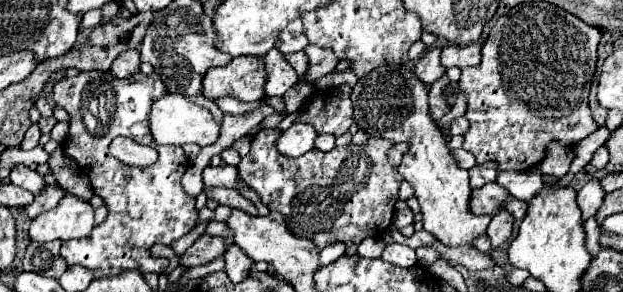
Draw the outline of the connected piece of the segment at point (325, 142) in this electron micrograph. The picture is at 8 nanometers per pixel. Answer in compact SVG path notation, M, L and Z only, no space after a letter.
M321 134L321 136L317 136L317 140L315 140L315 148L317 150L321 150L321 152L329 152L329 150L333 150L335 148L335 136L331 136L331 134Z

